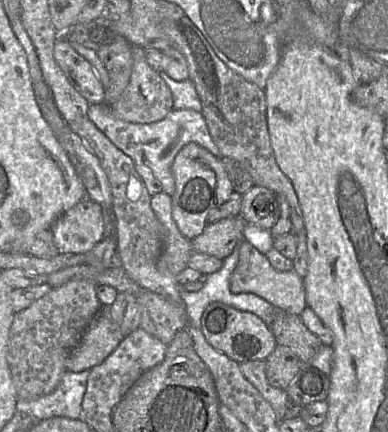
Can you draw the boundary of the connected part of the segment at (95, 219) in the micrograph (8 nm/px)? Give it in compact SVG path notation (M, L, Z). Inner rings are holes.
M85 197L61 214L50 230L59 253L85 254L104 238L104 207Z

